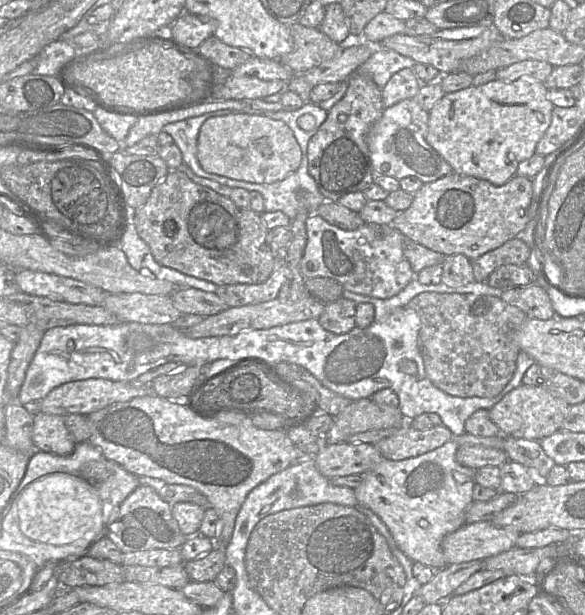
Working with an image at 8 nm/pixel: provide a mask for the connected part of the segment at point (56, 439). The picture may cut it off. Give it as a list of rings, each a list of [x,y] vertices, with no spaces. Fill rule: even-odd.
[[[33,410],[32,440],[36,450],[66,456],[73,453],[76,443],[65,425],[64,416]]]

